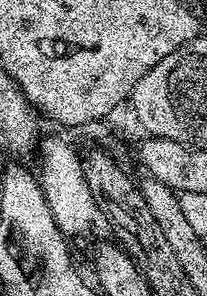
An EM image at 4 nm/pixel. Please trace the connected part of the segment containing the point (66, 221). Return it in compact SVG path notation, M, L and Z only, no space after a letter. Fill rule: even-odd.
M48 136L41 142L38 179L50 206L50 214L54 214L54 222L64 231L65 237L105 231L106 221L102 210L94 202L90 186L86 186L81 157L78 152L76 156L75 150L66 141L59 140L56 136Z

